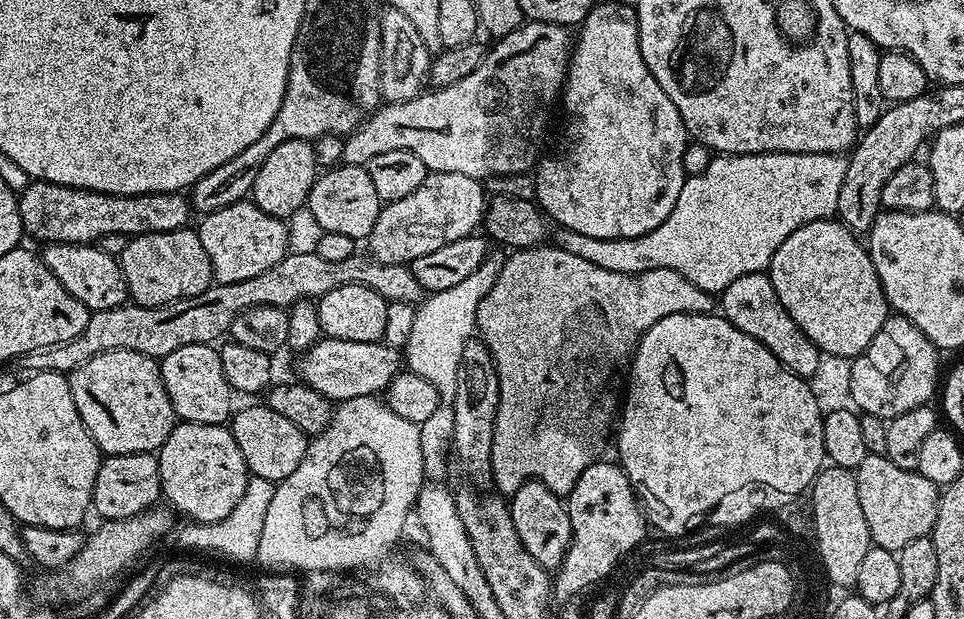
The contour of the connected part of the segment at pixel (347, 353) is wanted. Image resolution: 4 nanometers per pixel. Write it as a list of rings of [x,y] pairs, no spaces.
[[[321,338],[304,351],[299,360],[299,379],[303,384],[333,402],[383,393],[402,368],[401,353],[397,349],[395,352],[388,342],[346,342]]]

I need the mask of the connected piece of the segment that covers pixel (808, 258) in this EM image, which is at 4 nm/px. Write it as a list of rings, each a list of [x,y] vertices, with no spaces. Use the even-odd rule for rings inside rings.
[[[836,218],[815,220],[790,234],[766,269],[778,302],[794,318],[798,330],[821,353],[855,358],[874,342],[890,305],[874,270],[872,256],[857,233]]]

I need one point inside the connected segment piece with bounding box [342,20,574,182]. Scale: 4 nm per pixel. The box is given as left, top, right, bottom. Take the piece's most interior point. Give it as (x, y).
(491, 123)

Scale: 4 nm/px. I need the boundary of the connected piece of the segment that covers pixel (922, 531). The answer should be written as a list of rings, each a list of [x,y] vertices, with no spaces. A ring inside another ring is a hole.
[[[869,454],[862,458],[862,466],[858,466],[854,471],[858,482],[858,502],[862,502],[862,514],[866,517],[866,526],[875,547],[899,554],[902,546],[910,546],[914,538],[932,535],[932,528],[938,518],[941,489],[934,482],[930,482],[930,478],[922,478],[922,474],[913,469],[894,466],[894,462],[890,462],[885,455]]]

